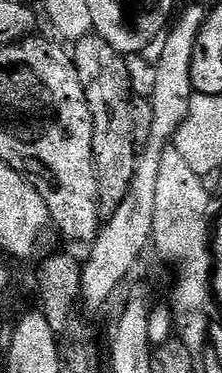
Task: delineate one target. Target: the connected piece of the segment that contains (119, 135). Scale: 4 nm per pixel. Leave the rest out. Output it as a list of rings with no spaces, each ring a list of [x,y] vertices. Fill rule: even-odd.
[[[92,34],[74,41],[73,59],[77,74],[81,78],[81,86],[85,90],[89,114],[93,118],[93,146],[97,150],[119,143],[131,147],[124,160],[107,160],[104,164],[102,161],[101,166],[95,170],[100,213],[108,218],[119,208],[130,188],[130,183],[133,182],[134,170],[138,166],[140,155],[139,147],[145,145],[150,138],[153,110],[151,101],[146,95],[138,96],[135,93],[135,88],[131,85],[131,72],[123,61],[126,60],[124,53],[109,46],[105,38]]]

